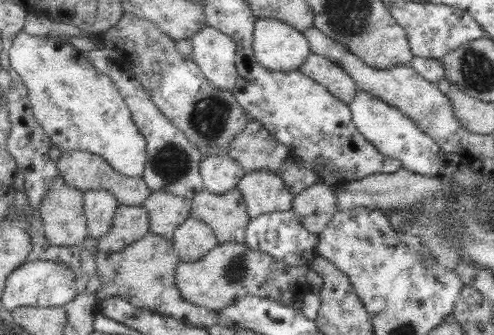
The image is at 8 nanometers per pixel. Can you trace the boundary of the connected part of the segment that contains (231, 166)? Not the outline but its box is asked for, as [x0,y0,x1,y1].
[201,155,246,194]

